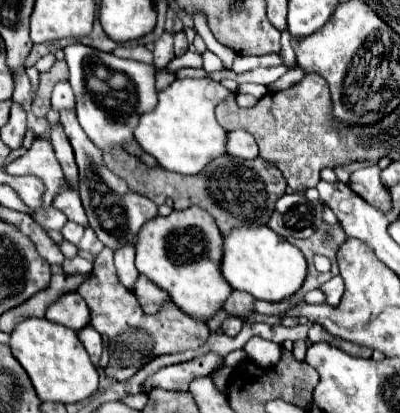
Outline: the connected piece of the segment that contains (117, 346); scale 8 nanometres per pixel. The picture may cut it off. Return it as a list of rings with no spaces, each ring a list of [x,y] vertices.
[[[109,247],[97,255],[93,277],[87,279],[77,293],[85,299],[91,311],[91,325],[109,339],[109,365],[105,367],[105,373],[115,381],[127,381],[137,369],[141,369],[141,365],[157,355],[197,349],[209,337],[209,327],[203,321],[181,313],[175,305],[165,305],[157,315],[145,315],[137,305],[137,297],[119,283],[113,267],[113,251]]]

